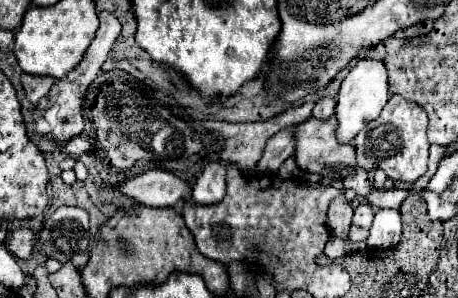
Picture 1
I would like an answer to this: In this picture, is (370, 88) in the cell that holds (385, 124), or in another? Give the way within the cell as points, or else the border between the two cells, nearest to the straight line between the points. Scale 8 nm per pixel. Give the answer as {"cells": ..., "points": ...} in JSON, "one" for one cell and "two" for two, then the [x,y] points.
{"cells":"two","points":[[352,143],[355,136],[371,120],[379,117],[385,104],[388,102],[390,93]]}

